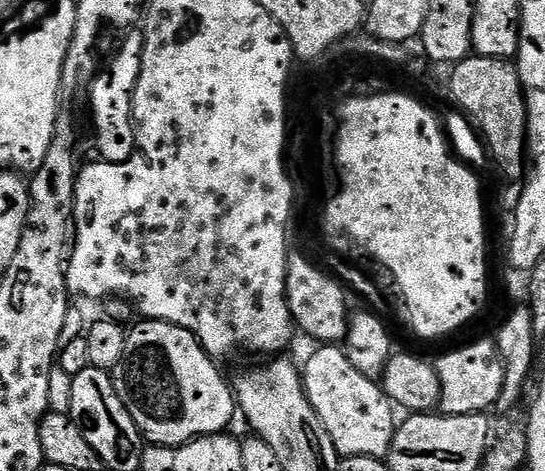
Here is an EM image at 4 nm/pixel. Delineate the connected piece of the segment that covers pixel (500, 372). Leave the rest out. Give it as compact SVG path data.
M493 341L462 346L437 359L436 369L442 385L440 410L444 414L480 414L489 411L489 406L497 403L504 388L505 366Z

